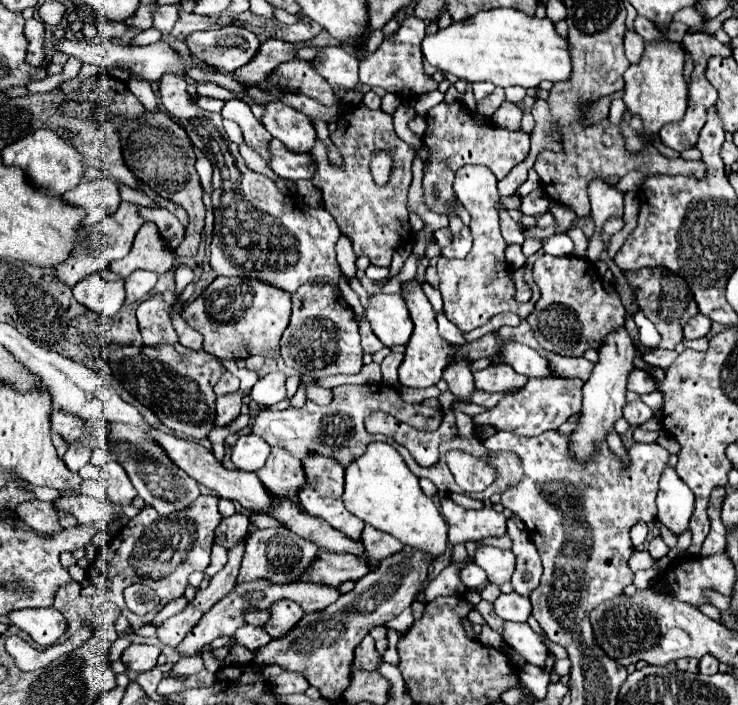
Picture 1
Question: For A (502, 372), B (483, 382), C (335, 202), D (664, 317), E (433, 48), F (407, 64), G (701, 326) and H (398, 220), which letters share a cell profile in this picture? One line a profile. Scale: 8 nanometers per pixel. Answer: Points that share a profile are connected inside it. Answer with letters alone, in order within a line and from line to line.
A B
C H
D
E
F
G

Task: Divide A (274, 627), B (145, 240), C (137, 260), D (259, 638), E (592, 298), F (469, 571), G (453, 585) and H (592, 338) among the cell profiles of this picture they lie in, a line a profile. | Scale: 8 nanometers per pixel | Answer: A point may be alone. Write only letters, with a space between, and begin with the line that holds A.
A
B C
D
E H
F
G

